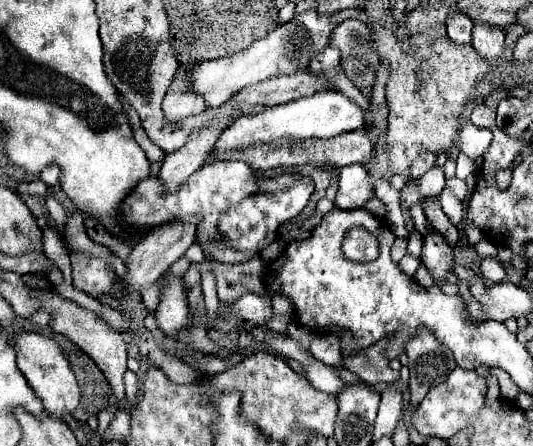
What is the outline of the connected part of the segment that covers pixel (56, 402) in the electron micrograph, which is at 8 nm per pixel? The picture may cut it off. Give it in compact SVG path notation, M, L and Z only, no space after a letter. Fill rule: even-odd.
M20 332L16 338L16 348L18 348L18 368L28 378L32 390L42 398L46 412L62 422L68 422L68 416L72 416L80 404L80 388L58 344L52 338L40 334Z

